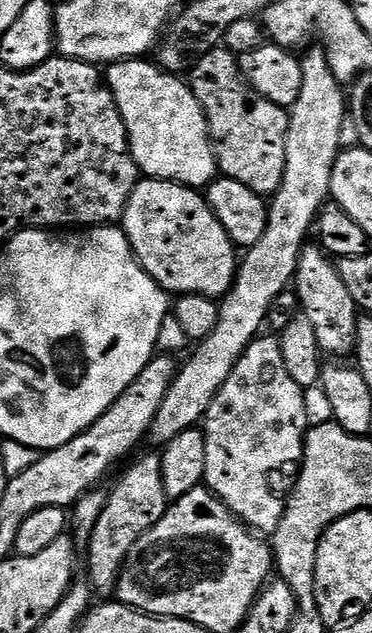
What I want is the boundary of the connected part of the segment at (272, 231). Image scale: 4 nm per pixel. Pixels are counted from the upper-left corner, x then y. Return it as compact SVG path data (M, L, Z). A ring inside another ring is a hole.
M306 49L301 58L303 89L299 92L299 100L295 100L288 111L287 164L283 184L279 184L268 203L267 232L244 251L237 268L237 279L229 293L220 299L221 311L215 332L204 338L194 349L197 351L190 356L189 363L178 369L177 379L171 384L167 400L163 400L163 408L159 408L159 416L155 416L147 435L148 441L157 445L154 447L164 448L179 436L179 432L194 429L204 419L207 408L211 408L211 400L215 400L219 388L223 388L245 349L262 333L271 304L275 304L279 295L286 293L296 279L301 252L330 201L331 172L343 149L341 129L347 121L347 94L341 91L344 90L343 84L331 70L324 49L313 49Z

